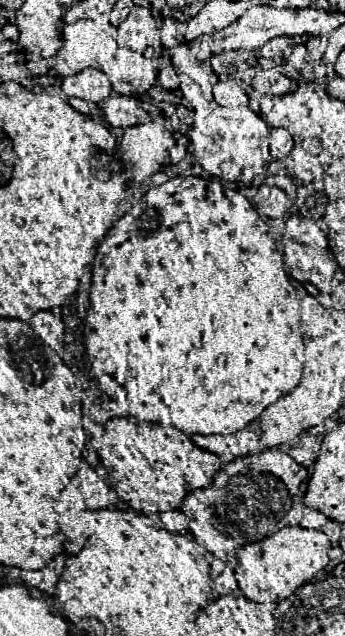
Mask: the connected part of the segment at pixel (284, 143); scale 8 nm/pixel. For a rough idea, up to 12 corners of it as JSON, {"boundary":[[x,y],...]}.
{"boundary":[[271,128],[271,158],[283,158],[291,150],[285,128]]}

